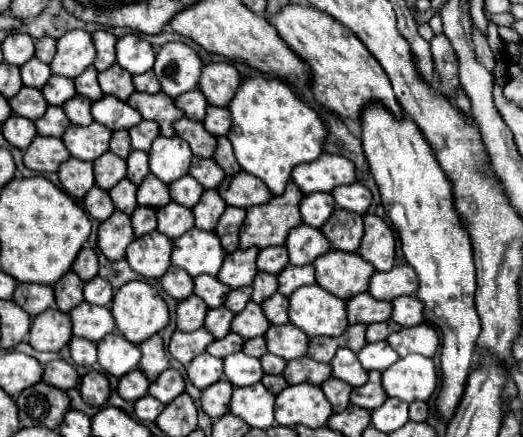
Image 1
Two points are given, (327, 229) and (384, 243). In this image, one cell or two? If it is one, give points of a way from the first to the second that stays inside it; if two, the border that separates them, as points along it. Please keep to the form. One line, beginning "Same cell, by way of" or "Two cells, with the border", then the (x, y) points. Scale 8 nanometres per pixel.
Two cells, with the border (358, 253), (358, 249), (364, 234), (363, 215)

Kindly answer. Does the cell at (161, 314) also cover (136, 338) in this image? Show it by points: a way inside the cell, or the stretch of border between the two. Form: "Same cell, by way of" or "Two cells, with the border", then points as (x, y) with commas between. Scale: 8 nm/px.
Same cell, by way of (149, 328)

